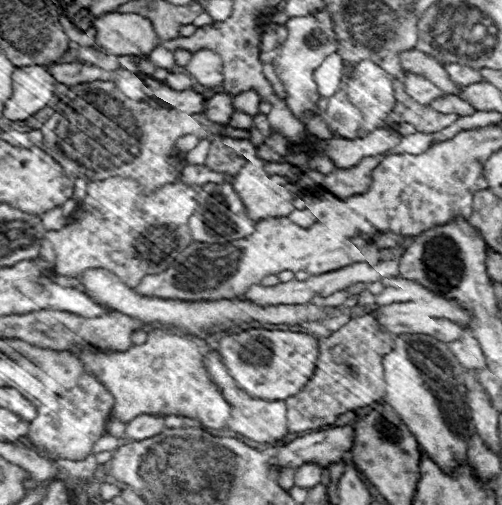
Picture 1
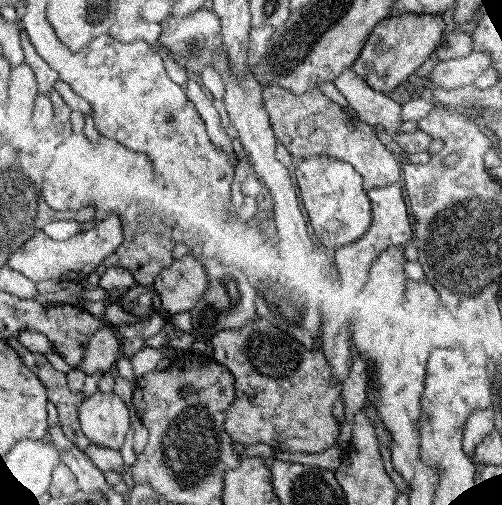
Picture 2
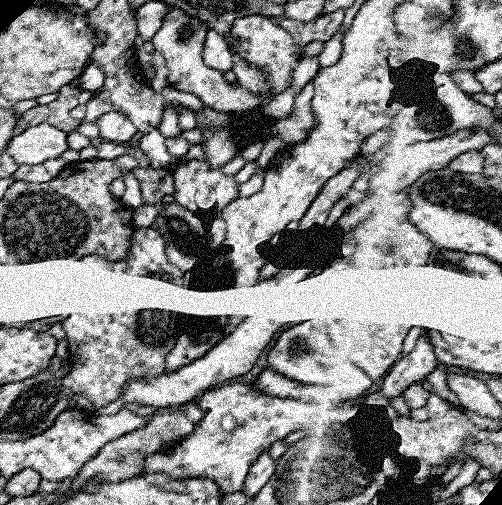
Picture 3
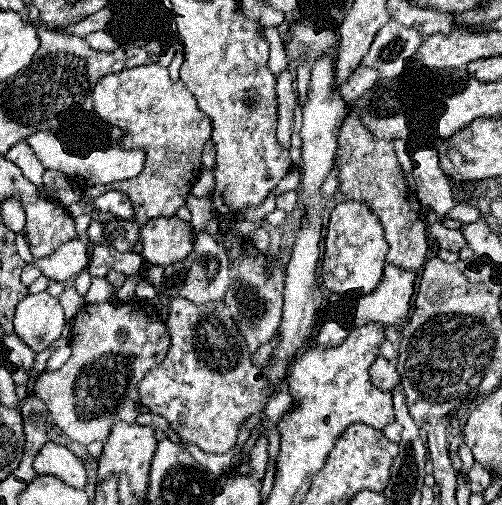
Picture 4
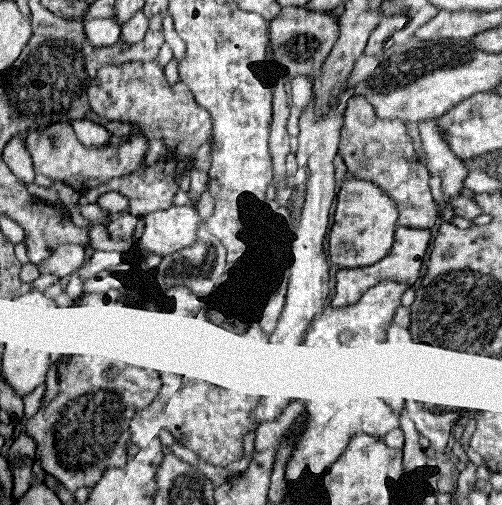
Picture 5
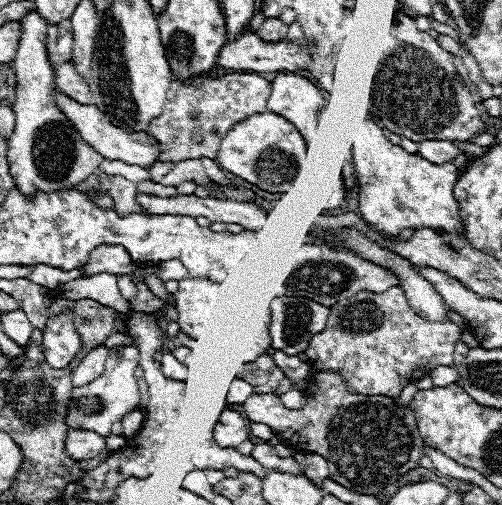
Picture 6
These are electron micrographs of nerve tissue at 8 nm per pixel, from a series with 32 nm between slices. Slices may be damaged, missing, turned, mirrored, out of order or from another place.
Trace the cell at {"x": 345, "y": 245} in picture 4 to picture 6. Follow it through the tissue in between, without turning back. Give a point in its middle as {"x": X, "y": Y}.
{"x": 269, "y": 150}

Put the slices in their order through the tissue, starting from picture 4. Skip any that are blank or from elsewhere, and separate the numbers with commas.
4, 2, 5, 3, 1, 6

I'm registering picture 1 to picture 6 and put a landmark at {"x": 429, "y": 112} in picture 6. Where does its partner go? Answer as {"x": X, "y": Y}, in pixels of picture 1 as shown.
{"x": 165, "y": 460}

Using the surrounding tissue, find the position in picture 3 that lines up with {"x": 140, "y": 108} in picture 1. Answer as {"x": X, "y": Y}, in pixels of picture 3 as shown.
{"x": 59, "y": 184}

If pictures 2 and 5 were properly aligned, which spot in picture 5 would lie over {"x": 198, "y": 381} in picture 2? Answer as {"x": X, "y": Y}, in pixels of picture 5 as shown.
{"x": 127, "y": 370}

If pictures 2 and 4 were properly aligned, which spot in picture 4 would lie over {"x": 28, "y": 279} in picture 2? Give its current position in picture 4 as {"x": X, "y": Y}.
{"x": 39, "y": 162}

